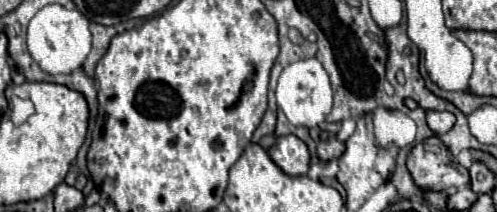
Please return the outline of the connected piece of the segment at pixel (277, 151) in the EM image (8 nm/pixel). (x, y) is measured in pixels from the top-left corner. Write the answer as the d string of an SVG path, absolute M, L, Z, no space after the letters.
M295 135L277 137L277 143L269 149L269 155L287 175L305 175L309 169L309 149Z

